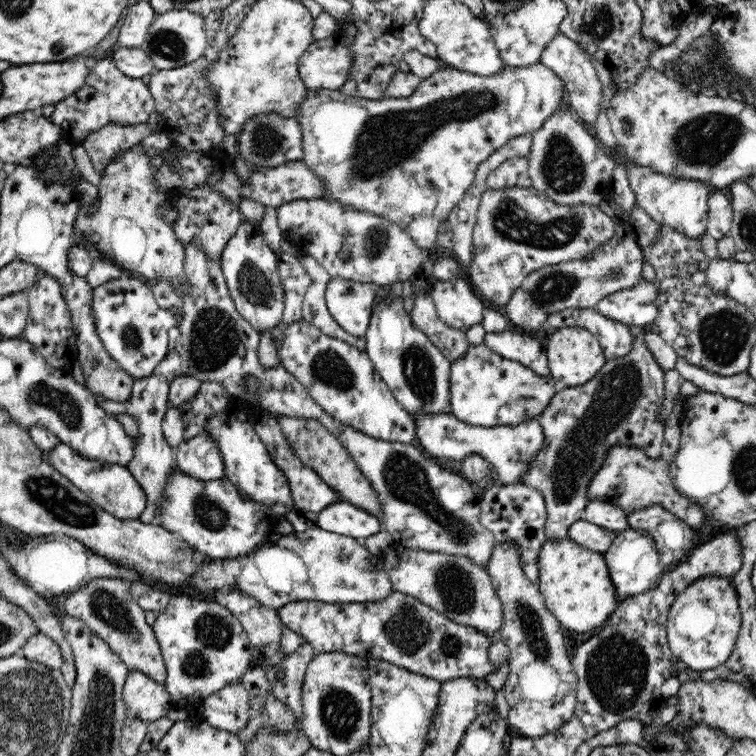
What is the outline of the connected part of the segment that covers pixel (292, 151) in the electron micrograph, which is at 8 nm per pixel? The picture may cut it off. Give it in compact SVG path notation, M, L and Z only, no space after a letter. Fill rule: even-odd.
M277 112L258 114L246 120L235 136L239 157L244 159L252 172L276 168L292 160L303 160L302 133L294 117L280 116Z

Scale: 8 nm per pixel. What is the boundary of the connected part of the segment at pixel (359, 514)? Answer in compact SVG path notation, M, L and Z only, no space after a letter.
M334 501L318 512L317 527L350 538L368 538L381 530L382 522L346 501Z

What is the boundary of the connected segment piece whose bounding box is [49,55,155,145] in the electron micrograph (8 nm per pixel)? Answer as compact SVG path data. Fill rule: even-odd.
M102 55L97 57L96 64L89 69L84 86L54 104L54 111L49 120L60 127L59 140L76 145L106 125L134 125L146 122L152 114L154 105L154 97L142 79L126 76L116 67L114 60L108 55Z

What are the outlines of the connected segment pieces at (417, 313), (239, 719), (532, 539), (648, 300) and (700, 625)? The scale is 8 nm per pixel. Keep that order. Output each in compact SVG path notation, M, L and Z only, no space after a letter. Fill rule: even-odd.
M424 292L414 297L411 314L412 323L452 362L466 354L468 346L464 331L454 329L440 320L434 300Z
M241 682L229 684L205 698L198 714L216 730L240 734L250 718L249 692Z
M495 481L489 484L480 499L480 522L495 537L496 543L514 543L518 545L518 561L522 571L532 582L538 582L538 550L546 542L544 524L546 524L546 505L538 490L516 483L503 485Z
M642 278L633 288L602 298L594 309L621 324L648 329L659 314L659 288Z
M704 577L689 584L668 613L666 638L676 659L698 672L717 669L730 658L740 630L740 609L729 577Z

